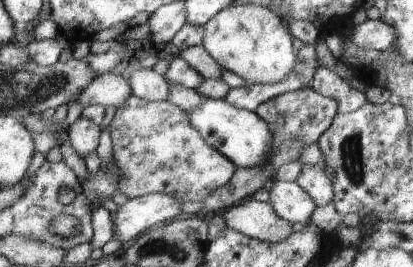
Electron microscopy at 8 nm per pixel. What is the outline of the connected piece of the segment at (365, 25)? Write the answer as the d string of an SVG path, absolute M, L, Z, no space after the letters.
M381 17L376 20L367 19L362 24L355 25L353 29L354 33L349 39L359 47L385 51L396 49L396 27Z

